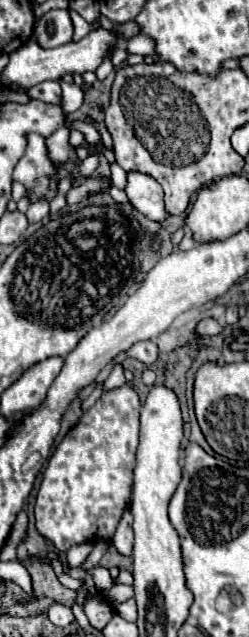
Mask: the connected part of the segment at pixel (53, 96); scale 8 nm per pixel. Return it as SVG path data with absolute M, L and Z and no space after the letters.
M52 81L45 86L41 86L32 93L31 98L43 100L43 102L47 102L47 104L57 104L57 102L61 100L61 88L59 88L59 82Z

